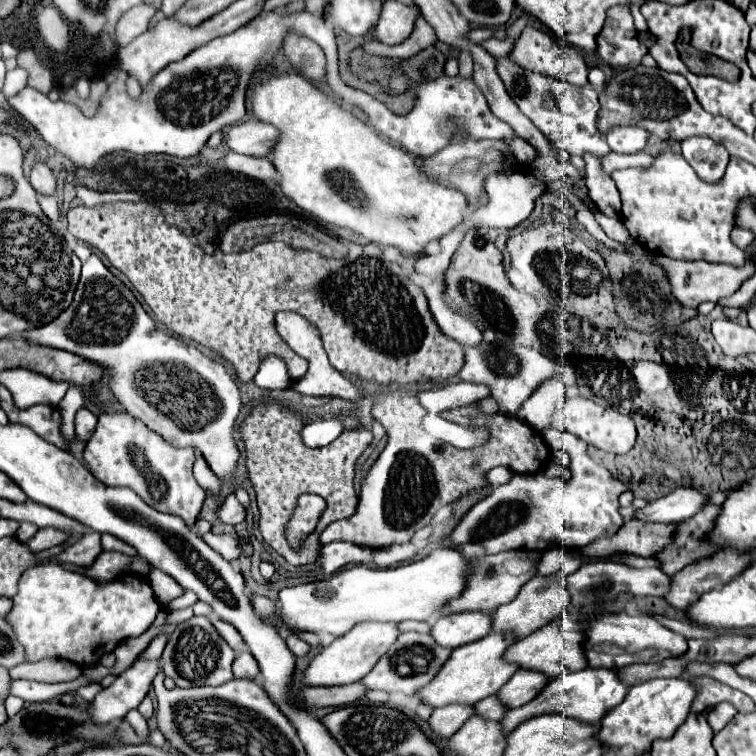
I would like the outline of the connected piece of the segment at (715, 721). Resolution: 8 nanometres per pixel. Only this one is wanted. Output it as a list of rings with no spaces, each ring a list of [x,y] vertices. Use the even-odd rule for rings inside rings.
[[[719,703],[713,707],[713,711],[707,713],[707,719],[709,719],[709,725],[713,727],[713,731],[721,731],[733,717],[737,715],[737,709],[729,703]]]

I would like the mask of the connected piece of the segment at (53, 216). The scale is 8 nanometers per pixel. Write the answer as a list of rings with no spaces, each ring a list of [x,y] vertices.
[[[39,195],[39,205],[41,205],[43,213],[45,213],[51,221],[57,221],[57,219],[59,219],[57,195]]]

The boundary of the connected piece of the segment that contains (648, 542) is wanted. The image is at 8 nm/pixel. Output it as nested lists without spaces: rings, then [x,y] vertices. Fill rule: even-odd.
[[[627,519],[621,531],[613,535],[613,539],[597,539],[597,543],[591,543],[589,547],[581,547],[577,551],[593,557],[607,557],[613,553],[651,557],[673,543],[675,531],[677,523],[643,523],[641,519]]]

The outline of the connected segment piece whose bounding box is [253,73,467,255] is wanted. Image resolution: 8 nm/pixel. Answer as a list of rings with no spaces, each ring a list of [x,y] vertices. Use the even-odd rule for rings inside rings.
[[[285,73],[257,83],[253,115],[259,121],[273,123],[281,131],[281,143],[277,143],[277,149],[269,155],[279,171],[279,185],[283,193],[319,225],[349,227],[375,245],[393,245],[405,253],[417,255],[429,241],[441,239],[465,219],[467,197],[463,193],[431,183],[421,173],[413,155],[381,139],[373,127],[345,111],[337,101],[303,79],[303,75]]]

